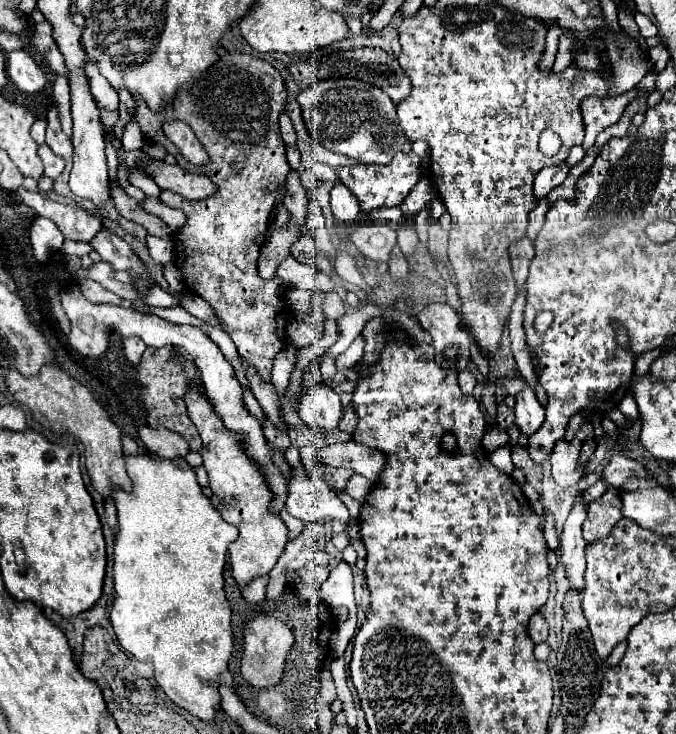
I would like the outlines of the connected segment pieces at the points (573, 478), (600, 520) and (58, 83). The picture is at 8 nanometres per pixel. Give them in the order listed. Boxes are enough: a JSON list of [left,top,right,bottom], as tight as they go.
[[550,439,582,487],[584,487,622,543],[52,77,72,139]]

